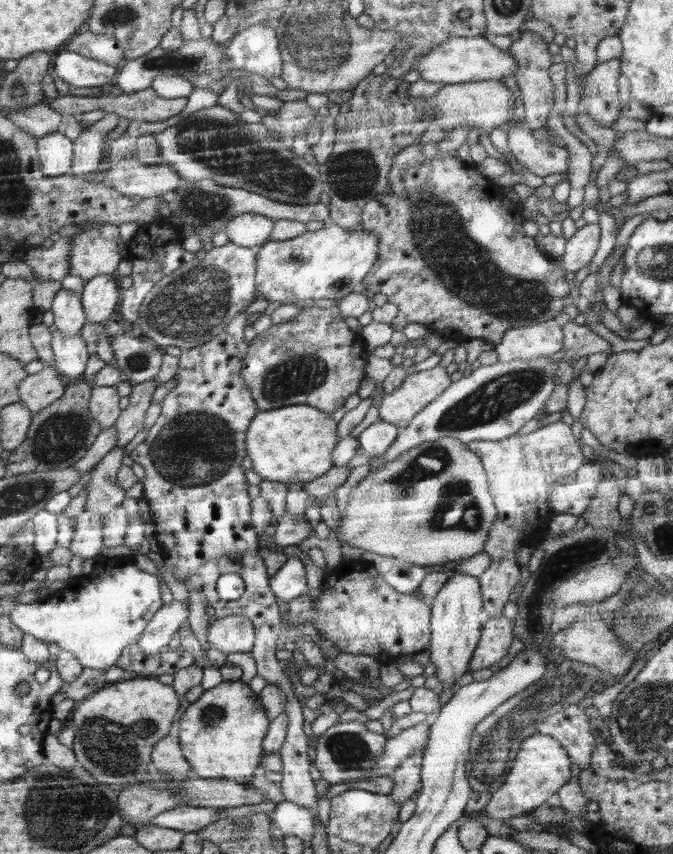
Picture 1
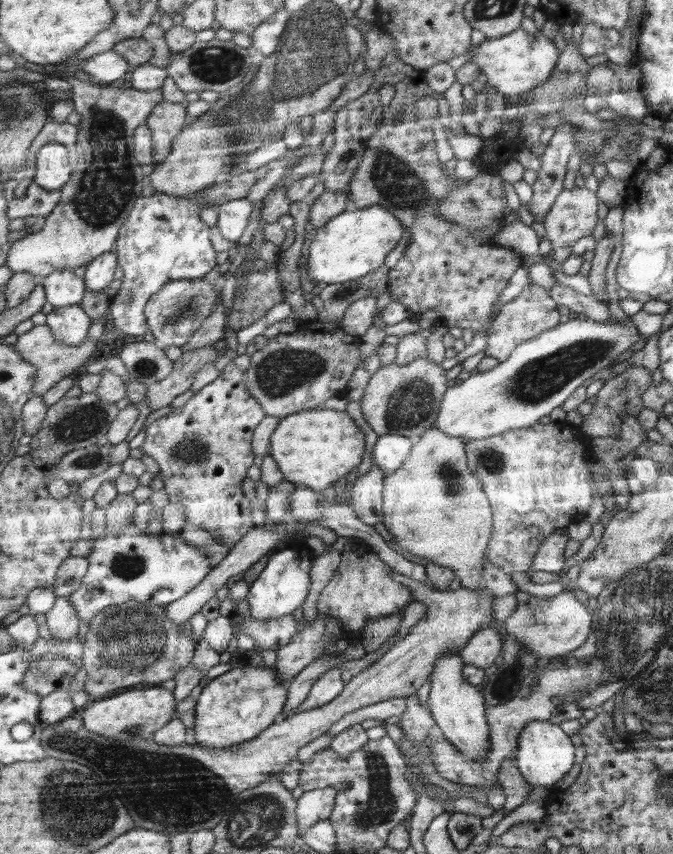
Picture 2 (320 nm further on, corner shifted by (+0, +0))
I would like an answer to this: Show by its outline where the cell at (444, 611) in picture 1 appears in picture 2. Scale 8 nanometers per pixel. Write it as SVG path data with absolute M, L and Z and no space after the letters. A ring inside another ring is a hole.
M460 650L449 652L437 660L435 670L430 674L432 688L427 703L432 719L442 729L446 740L464 757L477 765L477 762L488 753L488 747L490 747L489 724L486 724L486 718L484 718L482 694L470 685L469 681L466 681L464 674L466 664L459 652Z

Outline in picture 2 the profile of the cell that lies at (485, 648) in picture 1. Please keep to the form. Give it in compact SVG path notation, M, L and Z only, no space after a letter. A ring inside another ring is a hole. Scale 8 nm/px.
M490 624L483 625L481 630L474 634L461 648L459 655L466 665L488 668L498 658L502 650L500 636L492 630Z

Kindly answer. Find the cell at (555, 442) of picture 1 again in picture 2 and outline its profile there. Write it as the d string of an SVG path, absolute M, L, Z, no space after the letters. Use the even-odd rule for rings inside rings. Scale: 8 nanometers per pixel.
M564 420L534 424L533 427L514 429L488 438L469 440L465 443L468 467L482 488L486 488L489 503L494 504L494 540L490 541L487 560L506 572L526 572L532 564L540 543L558 528L570 522L584 521L586 510L592 502L592 488L586 472L586 446L574 436L572 428Z

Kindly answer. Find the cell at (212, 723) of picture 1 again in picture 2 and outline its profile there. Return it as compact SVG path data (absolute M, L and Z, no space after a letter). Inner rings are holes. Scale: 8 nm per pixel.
M274 666L237 667L210 681L195 705L196 745L216 750L234 748L257 739L262 731L274 724L288 699L287 685L283 685L276 674Z

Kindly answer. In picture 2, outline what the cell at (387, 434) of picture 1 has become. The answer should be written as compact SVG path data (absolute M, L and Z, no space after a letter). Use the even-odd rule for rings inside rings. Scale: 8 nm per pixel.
M396 434L380 436L374 446L375 464L382 468L384 473L392 473L408 459L412 447L408 437Z

